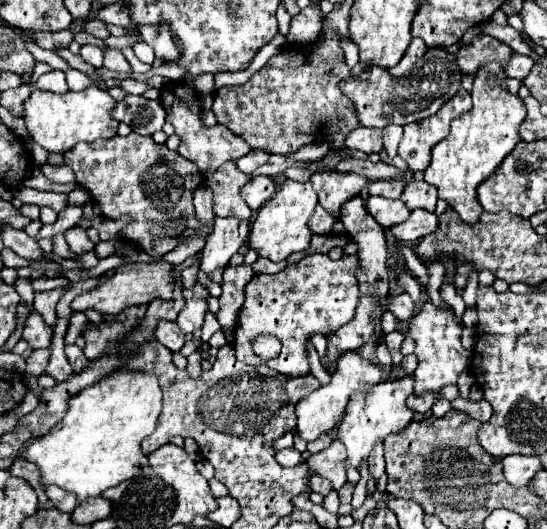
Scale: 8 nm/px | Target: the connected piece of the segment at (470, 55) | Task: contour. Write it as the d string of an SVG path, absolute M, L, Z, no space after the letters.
M476 35L474 41L456 53L456 63L464 75L476 75L478 69L490 61L500 61L506 69L512 49L490 35Z

